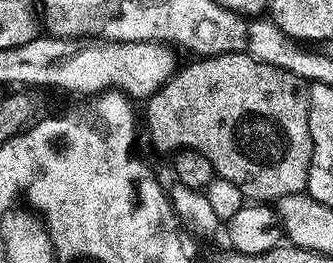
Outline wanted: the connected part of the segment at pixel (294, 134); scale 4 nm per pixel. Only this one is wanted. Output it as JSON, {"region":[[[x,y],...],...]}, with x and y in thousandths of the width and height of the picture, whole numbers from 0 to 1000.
{"region":[[[742,202],[727,205],[643,205],[592,217],[568,251],[544,247],[511,300],[480,338],[438,376],[444,399],[444,510],[456,540],[480,570],[523,578],[538,563],[589,570],[619,608],[631,608],[640,650],[652,665],[691,684],[694,700],[721,707],[730,749],[745,760],[778,760],[805,776],[841,753],[850,738],[910,738],[925,715],[925,643],[937,620],[937,521],[925,468],[925,342],[916,316],[895,293],[823,243],[775,228]]]}

